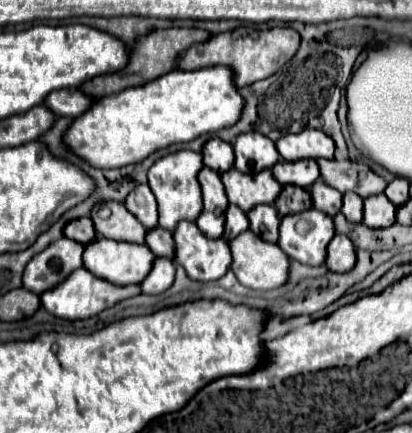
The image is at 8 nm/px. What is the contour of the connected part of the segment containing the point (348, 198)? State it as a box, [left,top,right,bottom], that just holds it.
[341,192,363,222]

